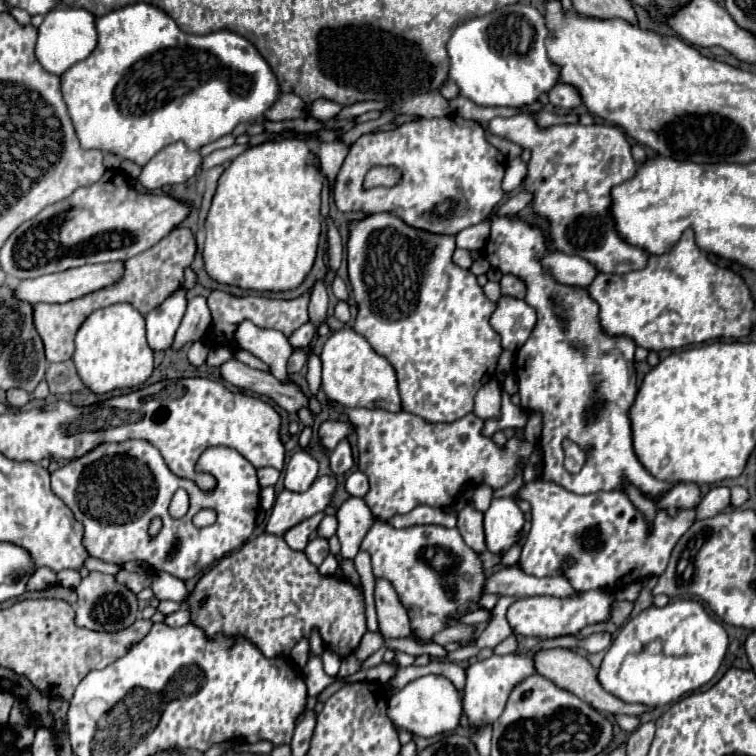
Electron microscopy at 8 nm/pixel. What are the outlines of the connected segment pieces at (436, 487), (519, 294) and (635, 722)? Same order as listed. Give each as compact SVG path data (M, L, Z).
M331 401L330 404L337 412L345 414L358 436L358 468L370 478L370 492L364 496L366 506L372 516L380 522L388 522L396 514L406 514L420 504L446 508L452 506L460 494L460 486L464 482L472 482L474 486L488 484L494 490L506 486L516 476L518 458L528 458L534 446L520 438L510 438L506 448L498 448L492 438L480 438L480 426L484 420L476 414L466 414L464 418L452 424L428 424L416 414L408 412L388 412L382 408L344 408L342 404Z
M504 274L502 280L500 280L500 286L502 286L504 296L514 296L514 298L520 298L520 300L526 296L526 284L518 276Z
M616 715L616 722L623 730L632 733L639 726L639 717Z

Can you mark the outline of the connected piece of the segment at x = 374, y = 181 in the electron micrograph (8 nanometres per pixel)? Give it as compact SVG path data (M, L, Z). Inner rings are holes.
M374 166L368 170L366 178L364 178L364 188L374 188L374 186L396 186L400 182L402 174L398 168L394 166Z

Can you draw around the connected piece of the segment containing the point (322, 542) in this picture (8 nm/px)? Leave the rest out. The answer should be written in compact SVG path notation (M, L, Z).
M312 538L308 542L308 546L304 548L304 554L308 556L308 560L314 564L314 566L320 566L324 562L324 558L330 554L328 550L328 540L326 538Z

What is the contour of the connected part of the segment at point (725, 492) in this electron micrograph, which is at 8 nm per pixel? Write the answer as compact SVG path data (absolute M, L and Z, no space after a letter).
M724 486L712 488L696 508L696 520L706 520L720 514L730 504L730 490Z

